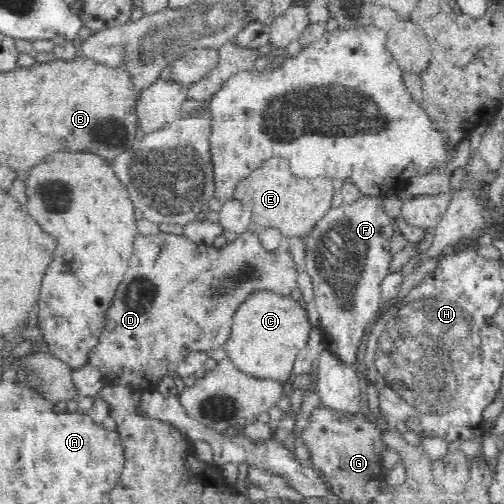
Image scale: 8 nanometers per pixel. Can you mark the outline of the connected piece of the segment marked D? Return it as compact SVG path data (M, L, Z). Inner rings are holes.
M159 231L157 234L138 234L134 239L135 247L128 262L128 268L118 284L110 304L104 312L104 324L94 342L94 346L86 352L86 364L95 366L105 378L124 387L141 387L160 381L165 376L172 376L177 370L177 364L190 350L212 351L223 347L231 332L233 312L252 288L264 288L278 293L296 291L295 263L284 246L278 252L266 252L259 248L254 235L240 235L235 241L221 249L206 243L193 243L188 237ZM186 262L192 262L188 268ZM196 270L202 272L194 276ZM156 272L166 278L158 280ZM150 282L156 288L154 300L150 304Z

